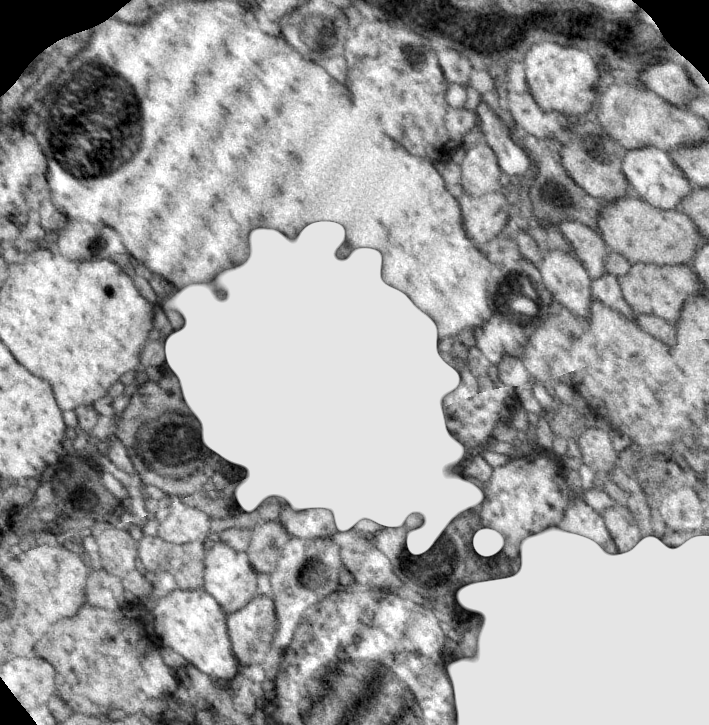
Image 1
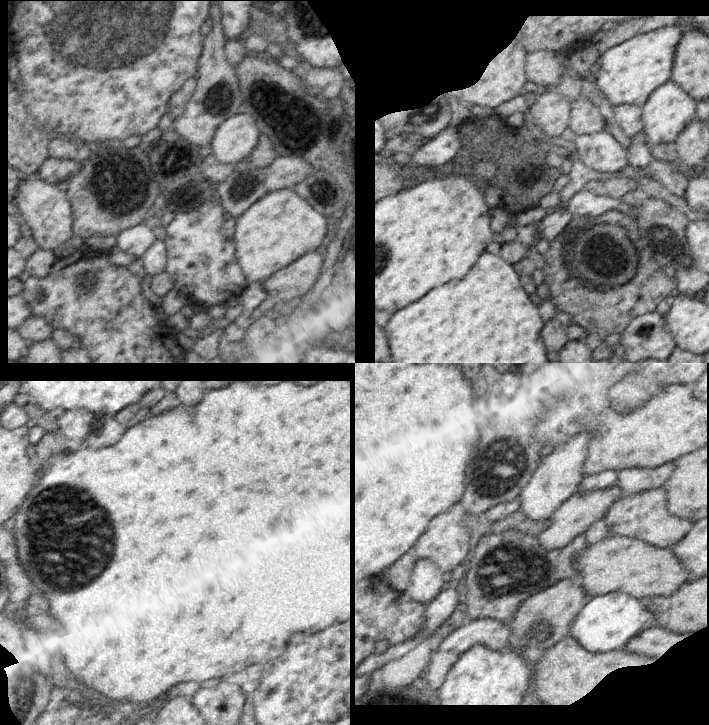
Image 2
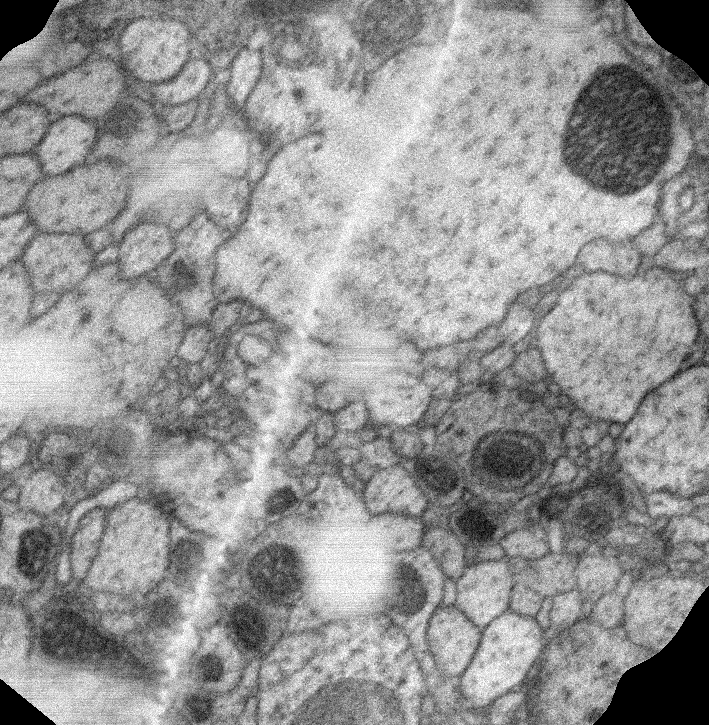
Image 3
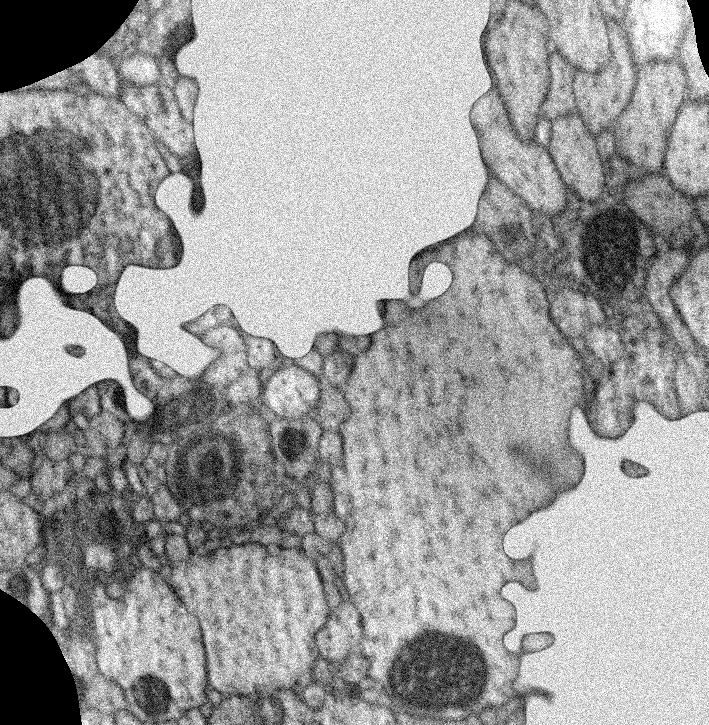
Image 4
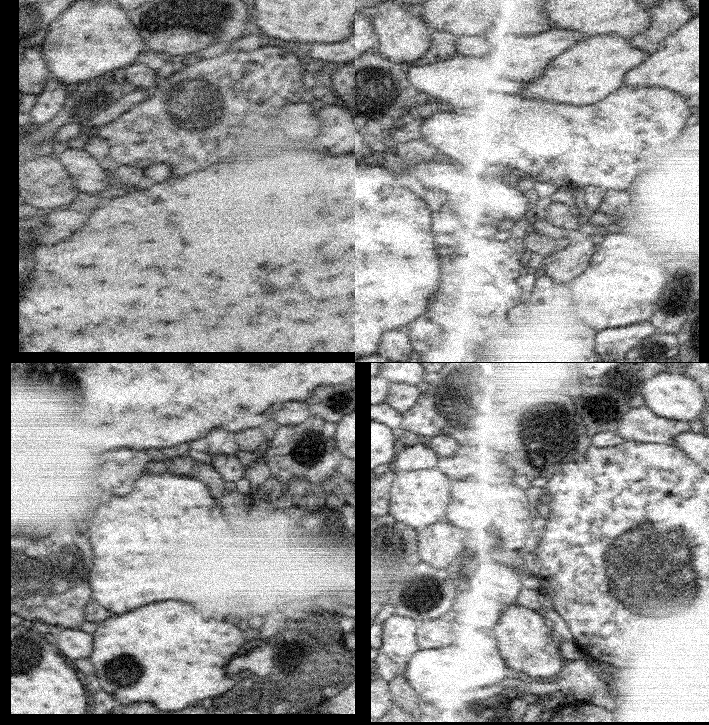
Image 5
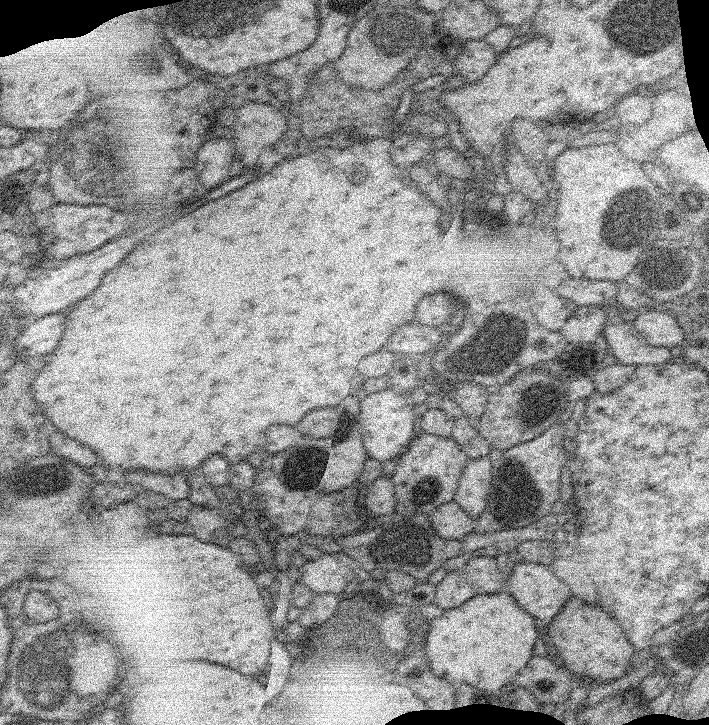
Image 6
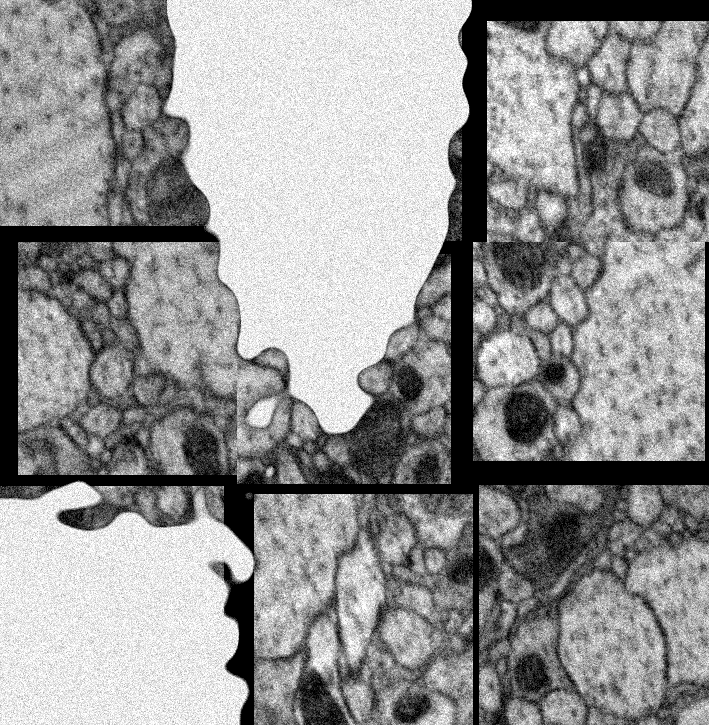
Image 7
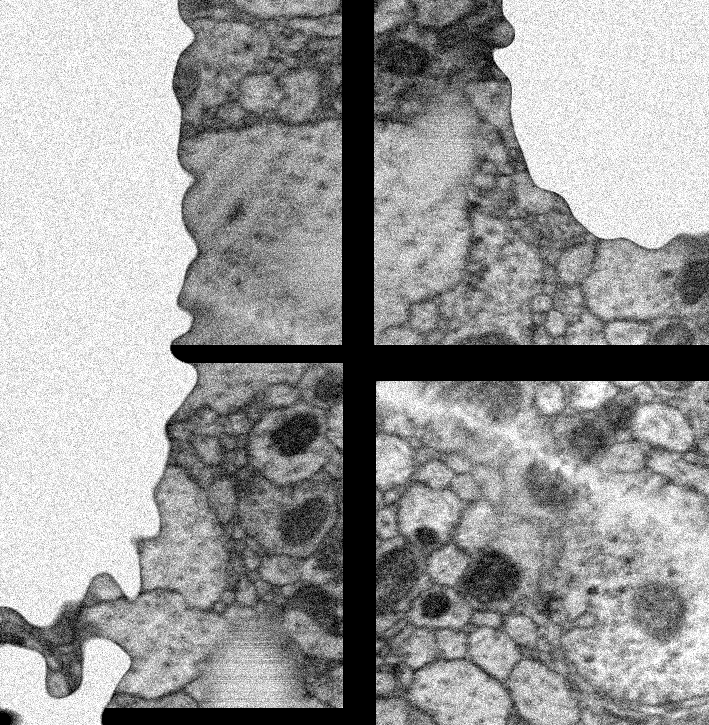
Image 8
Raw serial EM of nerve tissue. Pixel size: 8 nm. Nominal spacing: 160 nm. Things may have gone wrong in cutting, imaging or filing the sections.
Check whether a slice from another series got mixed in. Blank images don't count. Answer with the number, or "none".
none

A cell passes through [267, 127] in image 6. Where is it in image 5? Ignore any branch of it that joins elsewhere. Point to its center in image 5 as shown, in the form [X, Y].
[339, 135]

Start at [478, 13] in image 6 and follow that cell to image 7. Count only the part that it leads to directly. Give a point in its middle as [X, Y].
[618, 117]

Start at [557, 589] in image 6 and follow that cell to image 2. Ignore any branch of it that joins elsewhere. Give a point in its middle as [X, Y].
[668, 110]

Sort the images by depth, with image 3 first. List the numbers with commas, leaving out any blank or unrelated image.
3, 1, 2, 4, 5, 8, 7, 6

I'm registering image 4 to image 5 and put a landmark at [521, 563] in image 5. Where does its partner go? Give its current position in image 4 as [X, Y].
[97, 304]

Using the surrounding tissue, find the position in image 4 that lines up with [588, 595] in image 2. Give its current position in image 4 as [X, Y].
[656, 188]

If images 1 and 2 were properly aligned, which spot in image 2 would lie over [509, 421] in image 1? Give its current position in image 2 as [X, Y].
[166, 337]

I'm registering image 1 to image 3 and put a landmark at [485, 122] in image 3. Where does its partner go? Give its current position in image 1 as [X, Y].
[213, 112]

